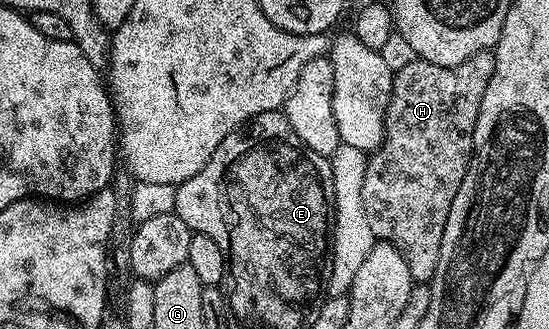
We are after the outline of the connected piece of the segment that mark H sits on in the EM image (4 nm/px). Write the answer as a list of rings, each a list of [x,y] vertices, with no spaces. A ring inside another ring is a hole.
[[[482,51],[469,57],[469,61],[452,67],[433,65],[416,57],[411,64],[394,72],[383,144],[370,152],[361,201],[365,201],[369,229],[373,229],[376,240],[392,243],[397,253],[405,257],[405,265],[409,265],[409,273],[415,283],[430,284],[431,278],[437,273],[437,257],[441,257],[445,221],[449,217],[453,197],[457,197],[457,189],[461,189],[461,181],[465,181],[465,173],[471,164],[477,113],[481,109],[481,97],[485,97],[485,89],[489,89],[494,68],[494,54]]]

